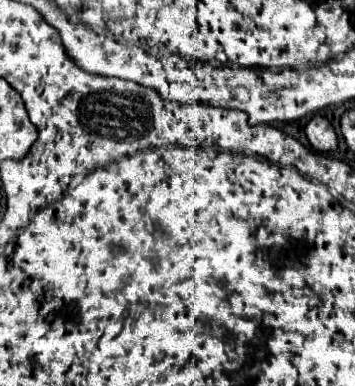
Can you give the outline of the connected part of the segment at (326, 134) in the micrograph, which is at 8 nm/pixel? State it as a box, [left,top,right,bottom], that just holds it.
[306,116,338,152]

